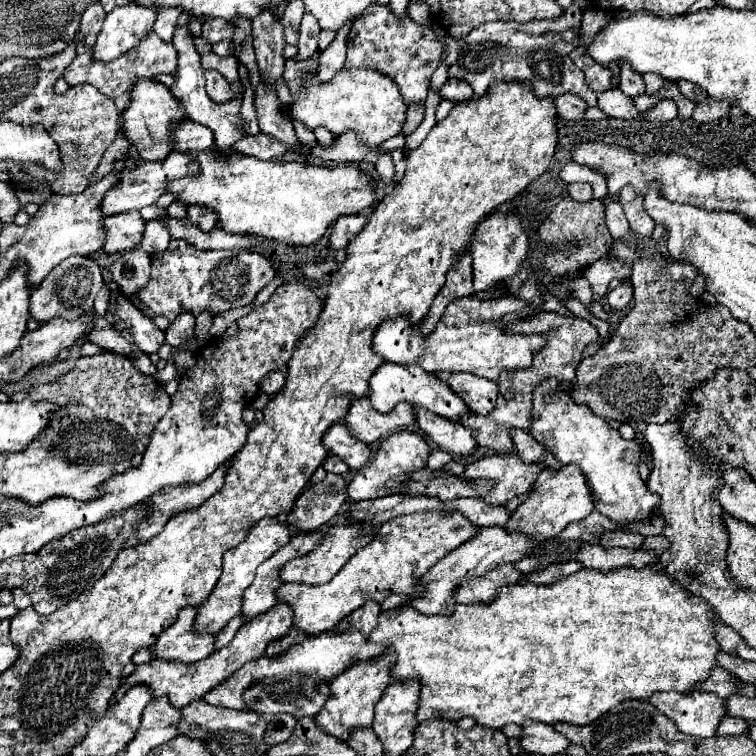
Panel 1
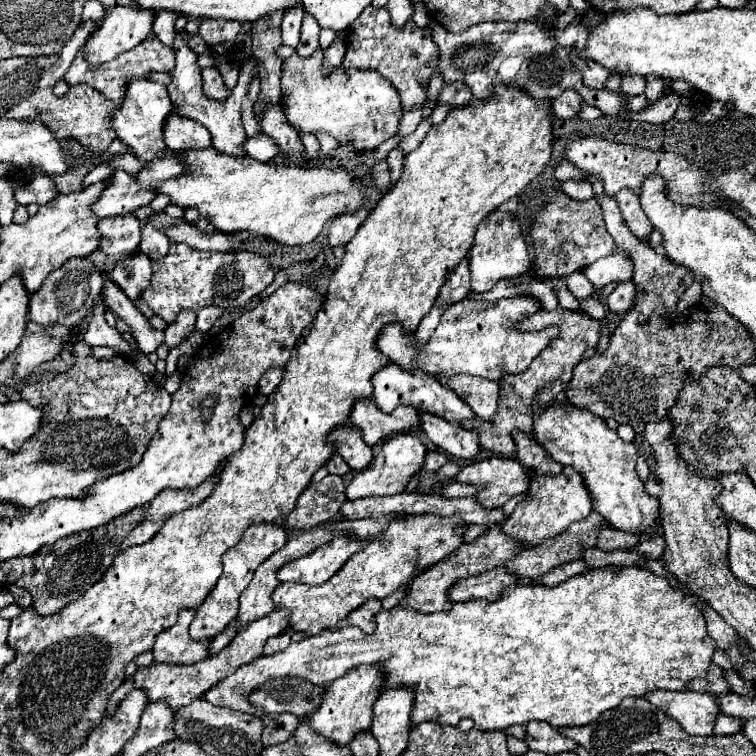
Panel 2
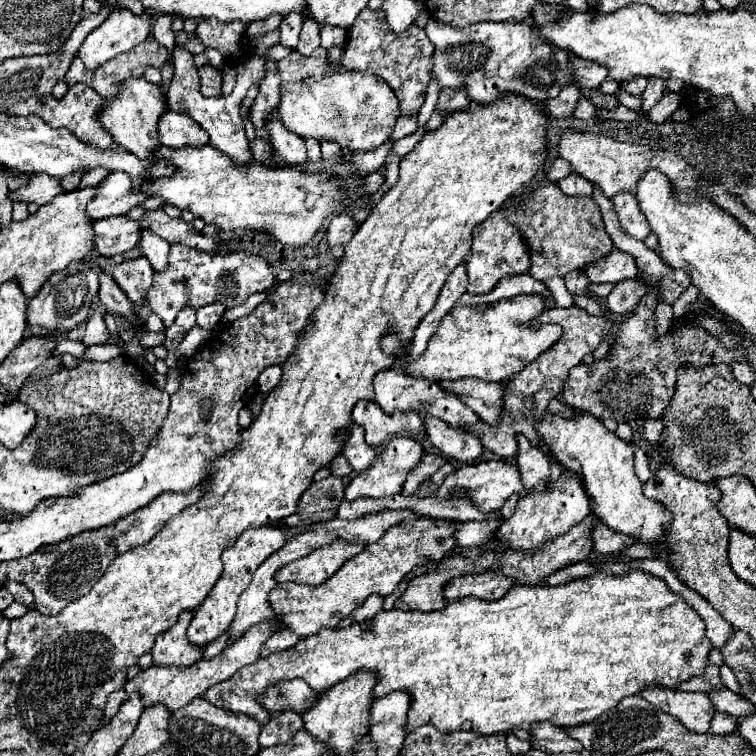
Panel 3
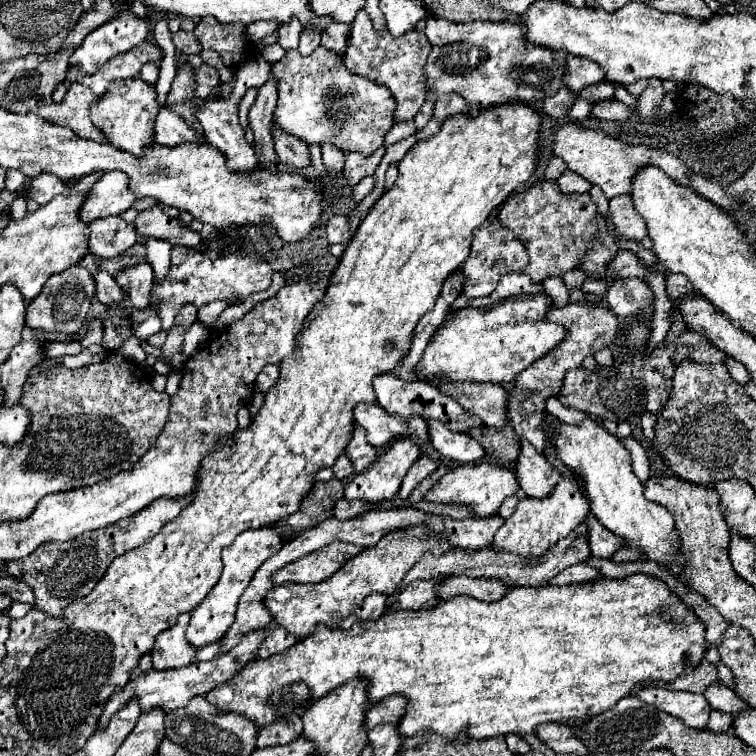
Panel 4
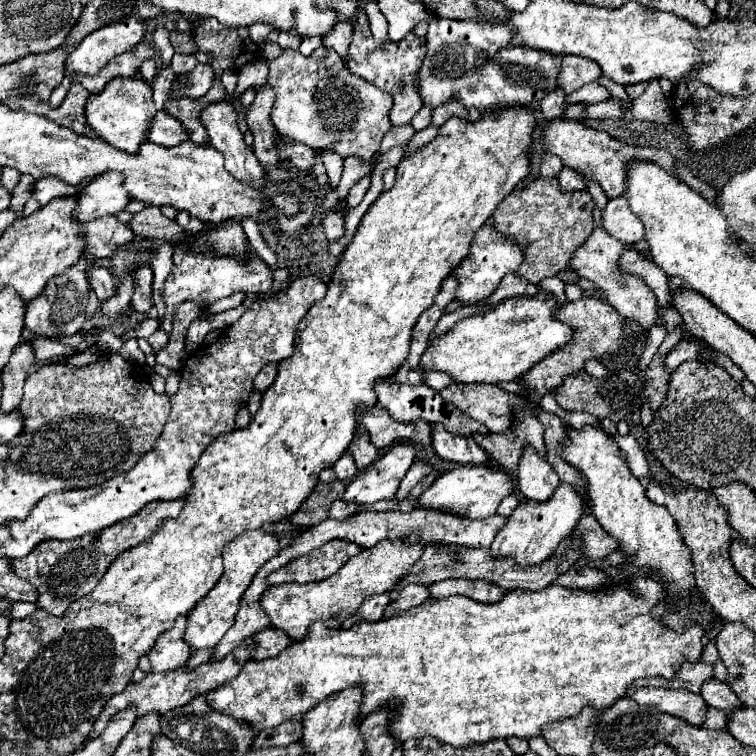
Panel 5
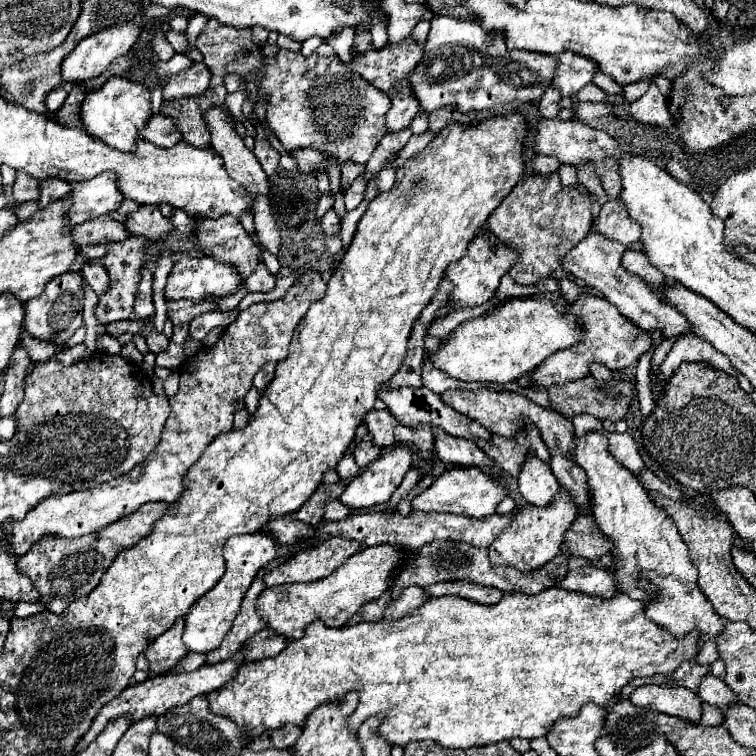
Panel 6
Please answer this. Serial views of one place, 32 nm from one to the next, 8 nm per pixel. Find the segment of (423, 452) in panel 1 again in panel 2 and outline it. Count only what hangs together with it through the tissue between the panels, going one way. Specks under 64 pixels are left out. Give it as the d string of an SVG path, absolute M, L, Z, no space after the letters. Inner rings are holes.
M396 434L396 436L392 436L392 440L384 442L382 450L374 456L372 464L352 478L352 482L346 488L346 498L356 500L356 498L392 496L392 494L404 492L408 478L422 466L424 456L426 456L426 446L420 442L418 436L412 436L412 434Z

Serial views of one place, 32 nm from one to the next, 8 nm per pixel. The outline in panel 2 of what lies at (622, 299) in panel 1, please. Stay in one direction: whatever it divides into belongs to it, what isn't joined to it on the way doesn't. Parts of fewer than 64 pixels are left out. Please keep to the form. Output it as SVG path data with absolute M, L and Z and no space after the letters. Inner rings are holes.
M632 280L620 282L606 300L608 300L608 308L612 312L624 314L624 312L632 310L634 302L636 302L636 284Z

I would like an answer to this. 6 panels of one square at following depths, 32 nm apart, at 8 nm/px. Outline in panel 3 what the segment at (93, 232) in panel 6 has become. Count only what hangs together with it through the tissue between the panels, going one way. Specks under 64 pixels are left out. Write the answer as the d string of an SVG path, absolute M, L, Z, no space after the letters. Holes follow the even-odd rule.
M110 216L94 220L92 228L94 228L94 250L106 258L114 258L134 248L140 240L138 222L128 220L126 216Z

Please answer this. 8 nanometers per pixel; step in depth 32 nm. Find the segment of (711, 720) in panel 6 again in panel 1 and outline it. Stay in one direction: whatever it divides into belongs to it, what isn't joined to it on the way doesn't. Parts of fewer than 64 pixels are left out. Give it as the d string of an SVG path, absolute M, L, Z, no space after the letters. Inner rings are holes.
M724 716L724 718L720 718L716 734L718 736L738 736L738 734L746 734L744 728L748 728L746 720L740 720L734 716Z

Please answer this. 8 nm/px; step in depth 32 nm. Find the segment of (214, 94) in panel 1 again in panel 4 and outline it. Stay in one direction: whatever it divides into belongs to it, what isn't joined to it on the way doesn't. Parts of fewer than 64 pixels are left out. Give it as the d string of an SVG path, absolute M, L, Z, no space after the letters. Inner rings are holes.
M200 64L196 70L194 70L194 80L196 80L196 88L194 88L194 96L198 98L206 98L212 88L216 84L220 84L220 76L216 72L216 68L208 66L208 64Z

